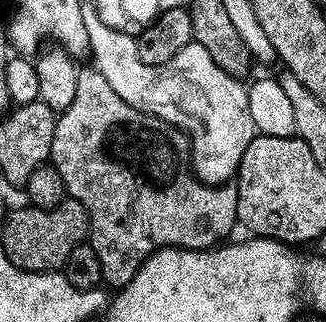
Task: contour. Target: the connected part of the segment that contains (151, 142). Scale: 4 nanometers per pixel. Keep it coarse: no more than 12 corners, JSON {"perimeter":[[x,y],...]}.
{"perimeter":[[96,68],[52,164],[90,217],[102,280],[239,229],[237,185]]}

